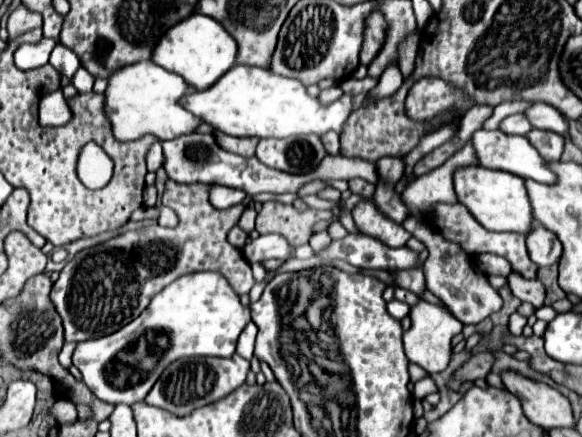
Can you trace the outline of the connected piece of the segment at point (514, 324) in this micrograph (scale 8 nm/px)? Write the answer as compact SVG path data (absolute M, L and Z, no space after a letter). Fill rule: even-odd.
M514 312L509 318L508 329L512 332L512 336L520 336L522 334L522 328L526 326L526 318L520 316L518 312Z

